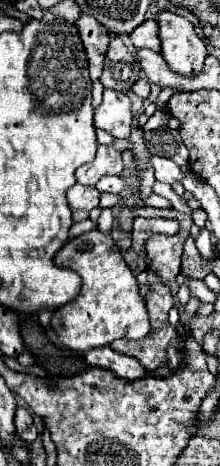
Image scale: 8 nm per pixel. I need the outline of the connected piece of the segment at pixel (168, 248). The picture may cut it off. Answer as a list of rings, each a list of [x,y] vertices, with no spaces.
[[[142,207],[138,211],[130,211],[124,209],[120,213],[120,227],[124,231],[132,231],[132,219],[140,215],[140,217],[164,217],[164,219],[176,219],[180,223],[180,231],[176,235],[152,235],[146,241],[146,255],[148,255],[148,263],[154,271],[158,271],[162,275],[164,281],[172,281],[176,279],[176,275],[180,273],[180,255],[182,255],[182,245],[186,241],[186,237],[190,235],[190,225],[192,225],[192,217],[184,215],[176,209],[154,209],[154,207]]]

